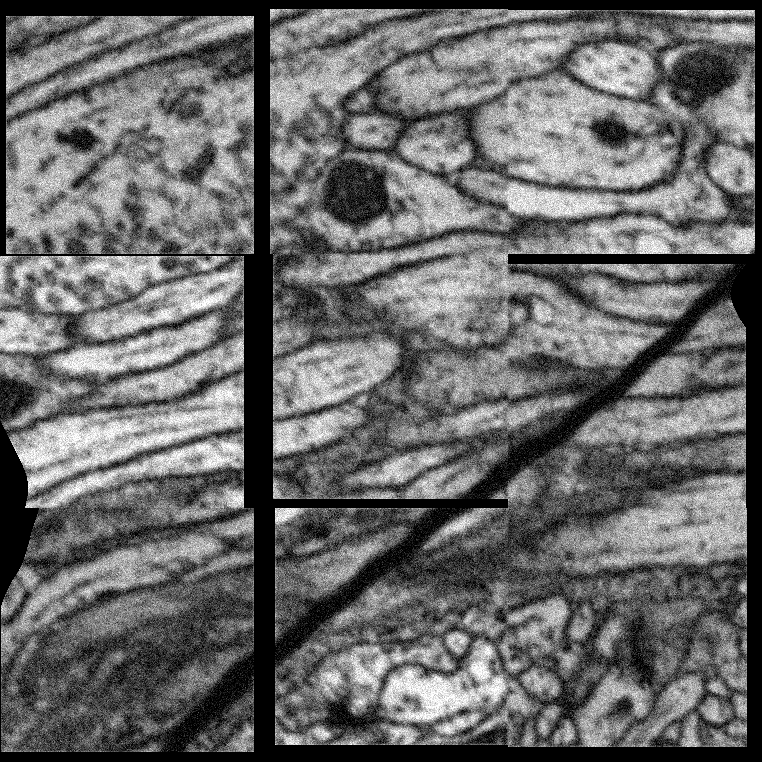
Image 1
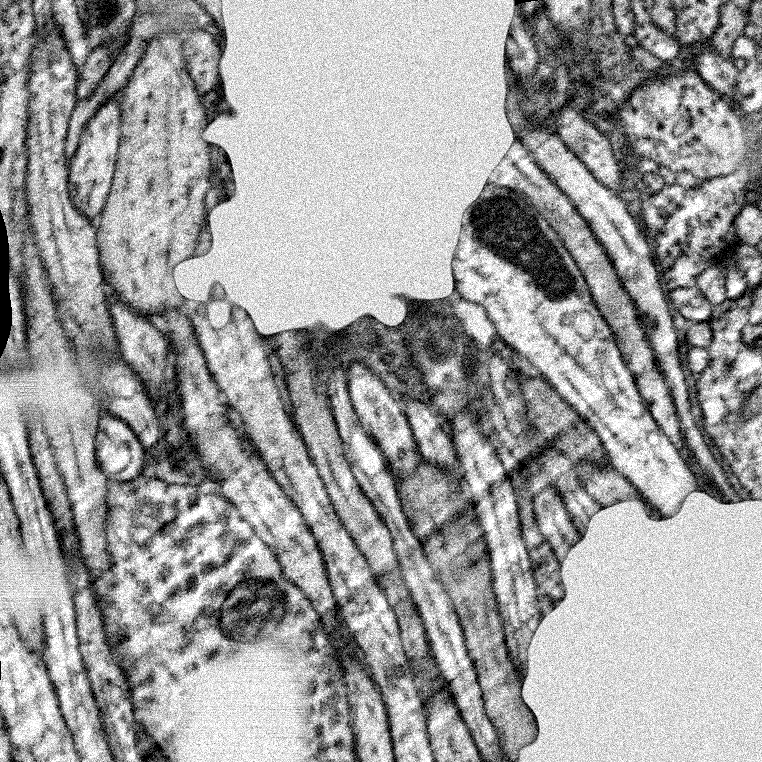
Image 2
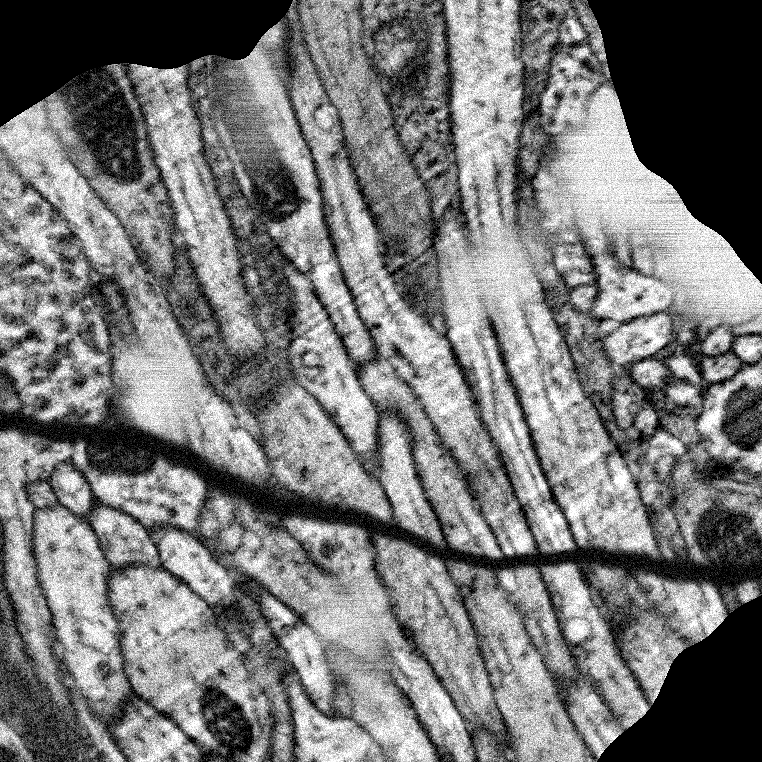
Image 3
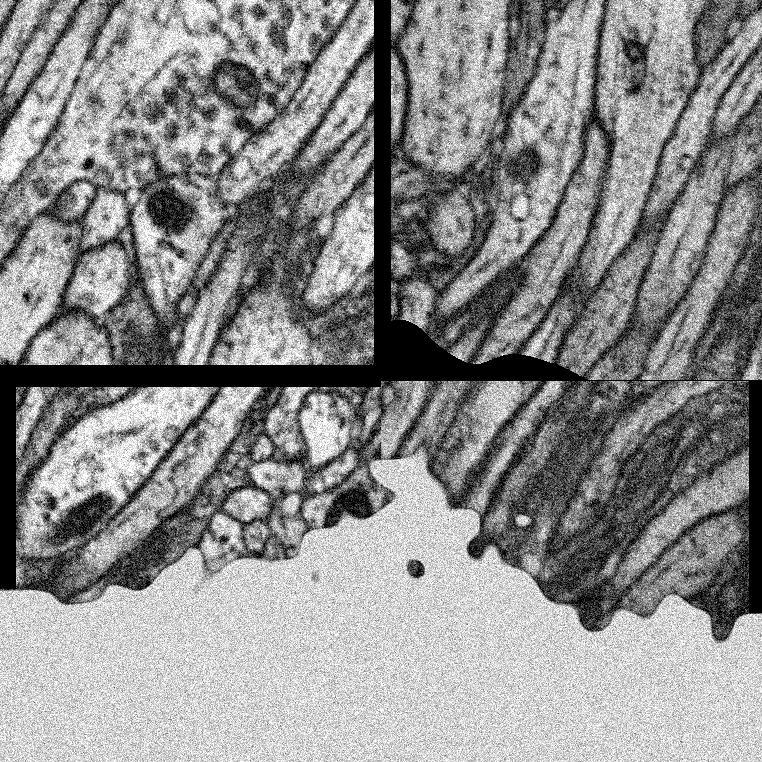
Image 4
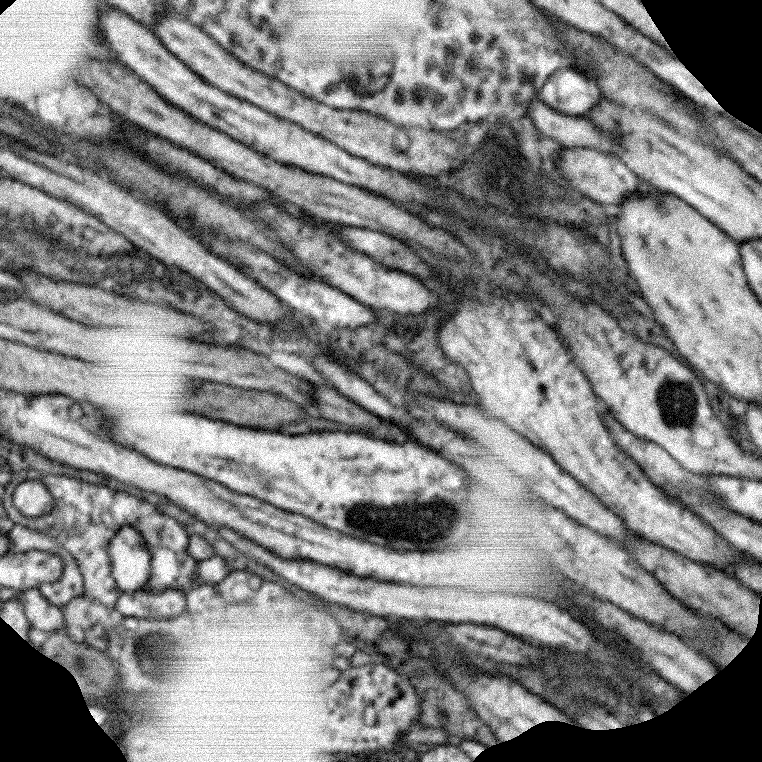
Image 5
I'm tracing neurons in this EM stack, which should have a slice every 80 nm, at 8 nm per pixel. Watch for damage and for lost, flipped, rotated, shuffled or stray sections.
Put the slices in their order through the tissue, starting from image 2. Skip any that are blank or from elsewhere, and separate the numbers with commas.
2, 5, 4, 1, 3

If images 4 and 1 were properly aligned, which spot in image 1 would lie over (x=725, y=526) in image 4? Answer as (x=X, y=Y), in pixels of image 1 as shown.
(x=154, y=711)

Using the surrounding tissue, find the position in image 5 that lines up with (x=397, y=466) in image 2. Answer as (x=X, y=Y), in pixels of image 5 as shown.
(x=355, y=269)

